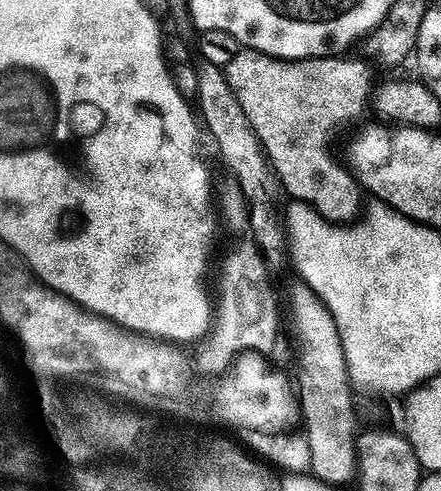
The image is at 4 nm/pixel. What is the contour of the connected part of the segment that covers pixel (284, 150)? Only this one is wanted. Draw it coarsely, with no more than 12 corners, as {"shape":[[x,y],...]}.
{"shape":[[248,51],[224,70],[283,190],[353,222],[330,140],[371,104],[350,55]]}

